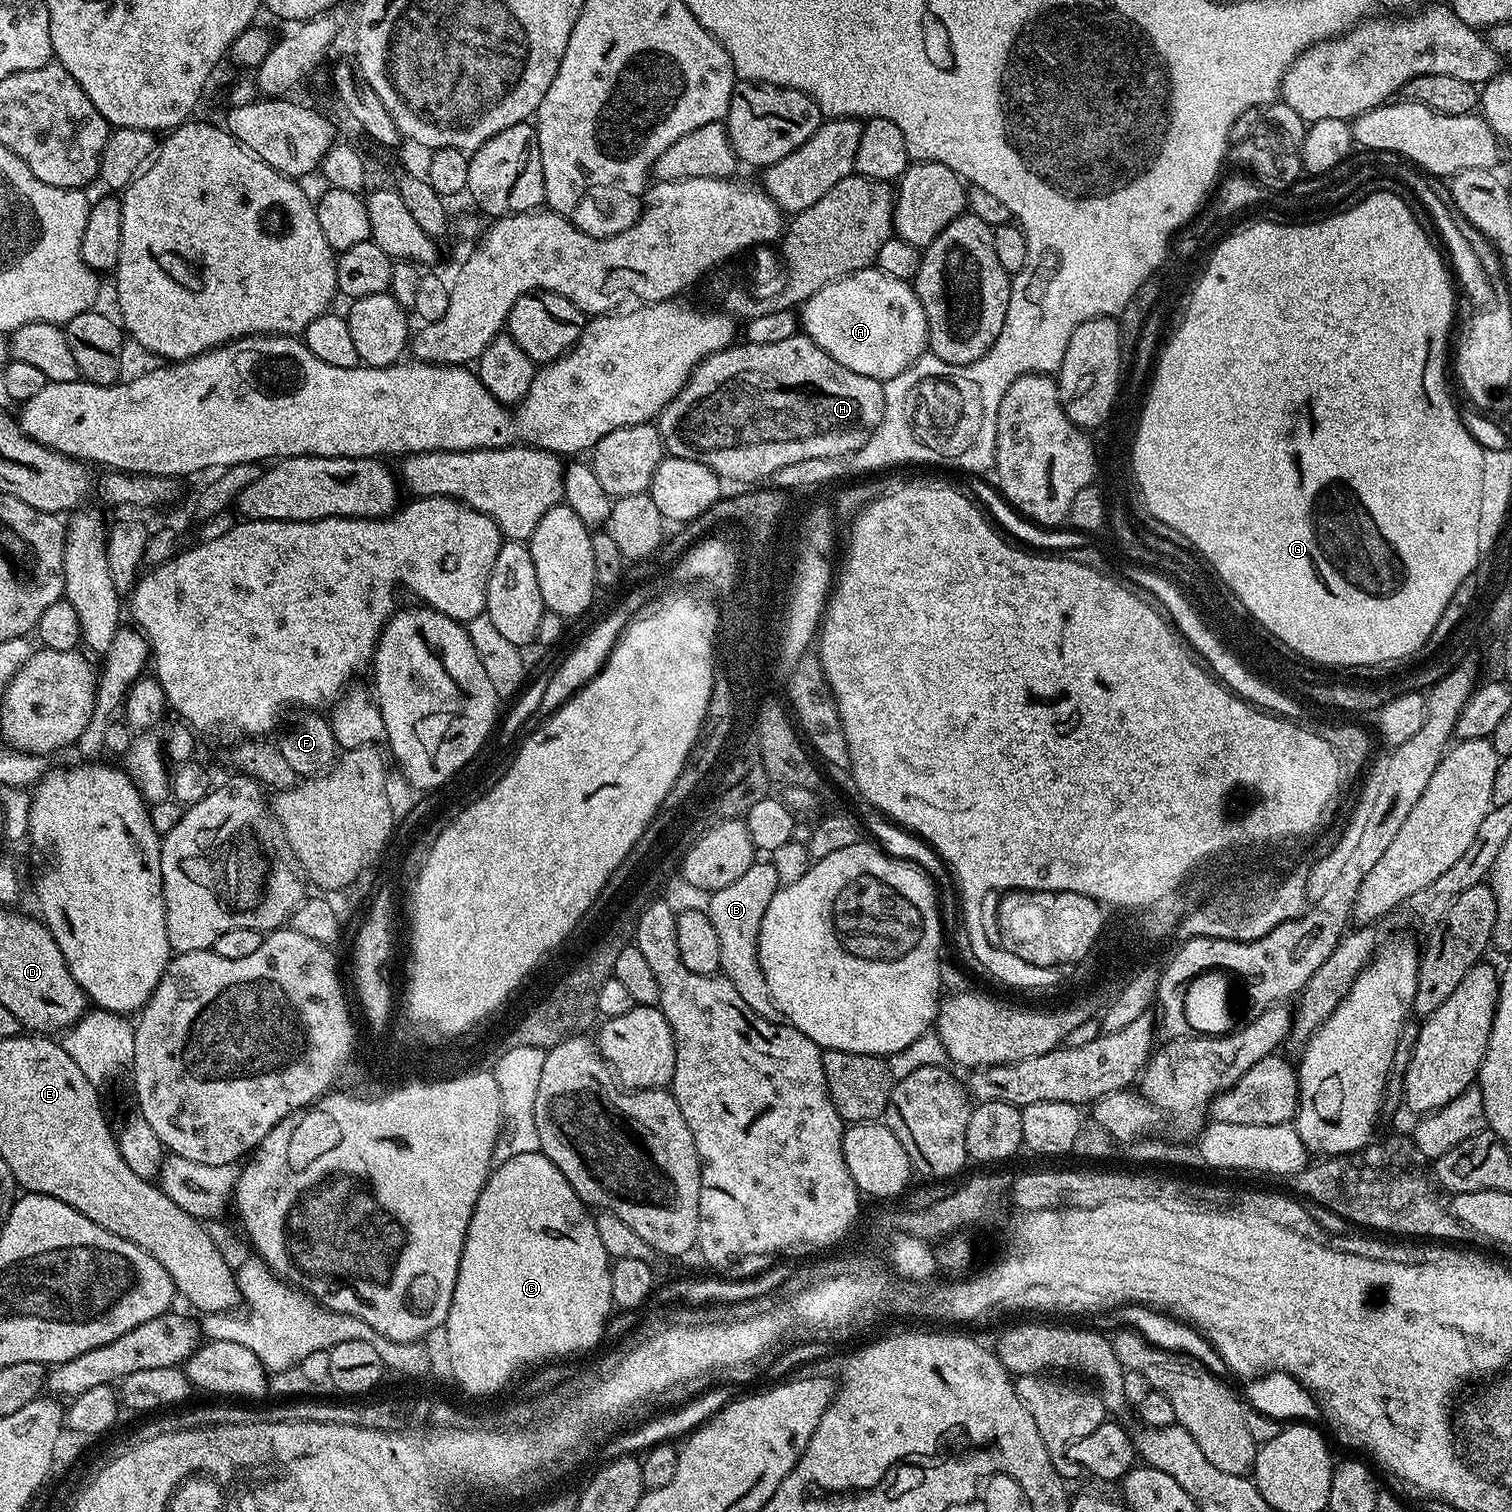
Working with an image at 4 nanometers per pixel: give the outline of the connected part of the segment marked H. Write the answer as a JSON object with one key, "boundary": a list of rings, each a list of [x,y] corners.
{"boundary":[[[797,334],[784,339],[783,342],[774,342],[770,346],[740,342],[731,348],[724,348],[722,351],[706,357],[692,371],[691,378],[687,380],[679,394],[661,410],[658,417],[658,427],[667,455],[702,462],[706,466],[710,466],[710,470],[714,470],[717,476],[725,481],[767,481],[778,470],[782,470],[782,466],[790,466],[790,462],[806,462],[806,458],[848,456],[851,452],[857,452],[872,437],[874,430],[882,422],[883,413],[884,384],[881,381],[870,378],[866,374],[854,374],[854,370],[846,370],[846,366],[842,366],[842,362],[834,362],[834,358],[830,358],[830,354],[826,354],[826,350],[822,350],[822,346],[815,344],[810,337]]]}

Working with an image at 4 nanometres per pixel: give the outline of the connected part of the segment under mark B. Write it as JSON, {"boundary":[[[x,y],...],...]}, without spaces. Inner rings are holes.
{"boundary":[[[754,862],[746,874],[741,874],[730,882],[730,886],[722,886],[717,892],[707,897],[706,911],[714,926],[714,934],[718,934],[718,954],[720,955],[720,972],[738,990],[742,1002],[767,1020],[781,1019],[778,1006],[770,994],[770,986],[766,986],[766,974],[760,965],[760,927],[766,914],[766,906],[770,906],[770,898],[782,885],[778,878],[778,870],[770,862]]]}

